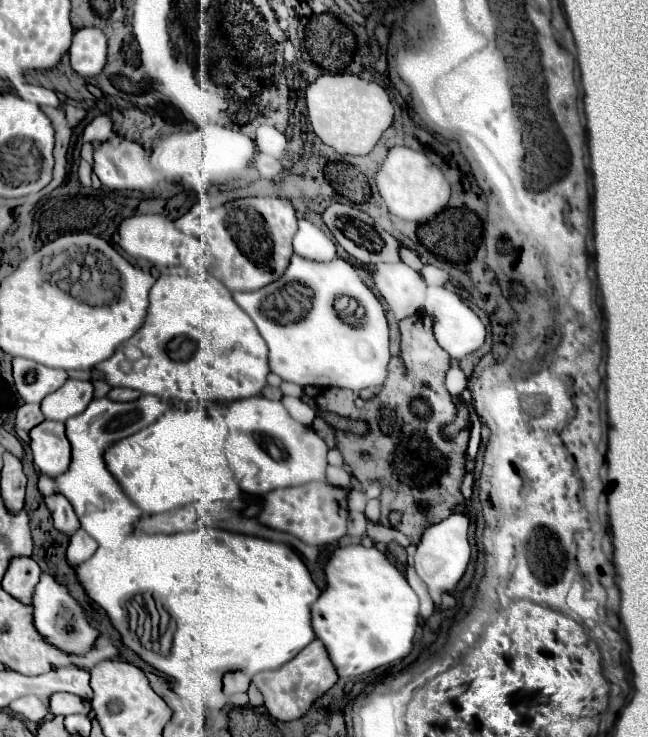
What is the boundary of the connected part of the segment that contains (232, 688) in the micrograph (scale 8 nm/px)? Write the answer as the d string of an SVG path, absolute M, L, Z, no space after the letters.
M240 671L226 673L224 675L224 693L230 697L230 695L234 695L238 691L248 691L250 683L252 683L252 679L246 673L240 673Z

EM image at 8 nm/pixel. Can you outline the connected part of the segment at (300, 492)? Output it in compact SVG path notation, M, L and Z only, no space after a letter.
M328 483L300 485L296 489L276 489L264 497L264 509L258 515L264 525L280 531L288 531L308 545L330 545L346 535L348 507L346 491Z

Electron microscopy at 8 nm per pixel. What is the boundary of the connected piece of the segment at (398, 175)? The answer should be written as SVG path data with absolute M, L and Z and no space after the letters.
M392 147L388 151L388 157L376 175L376 185L390 213L414 223L432 221L448 207L450 201L450 185L444 173L428 159L426 153L408 147Z

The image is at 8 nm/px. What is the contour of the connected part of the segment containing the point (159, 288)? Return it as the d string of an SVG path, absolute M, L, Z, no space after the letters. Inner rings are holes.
M160 275L156 285L152 287L150 291L150 309L148 309L148 321L144 323L144 329L140 329L132 339L128 339L124 345L120 345L120 349L116 349L116 353L104 361L104 365L96 365L96 369L104 371L104 381L110 383L112 387L130 387L130 389L136 389L140 393L146 393L146 395L156 395L164 401L236 401L240 397L254 397L254 395L260 395L262 389L266 387L266 379L268 379L268 373L270 373L270 367L268 367L268 347L266 347L266 341L262 339L262 335L258 333L254 321L234 303L232 299L232 293L228 289L224 289L224 285L218 281L218 279L200 279L196 275ZM132 349L138 349L142 355L138 359L128 359L124 355L124 351L130 351Z

